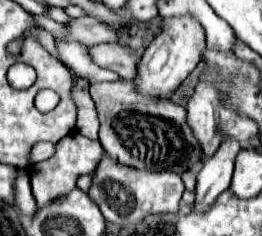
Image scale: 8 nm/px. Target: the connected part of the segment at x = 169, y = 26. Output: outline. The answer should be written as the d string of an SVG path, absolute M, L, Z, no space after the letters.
M192 16L180 18L164 18L162 20L162 34L154 38L154 42L142 54L138 64L138 74L134 78L136 90L142 96L150 98L170 98L170 94L188 78L188 74L198 66L200 54L204 50L204 28Z

